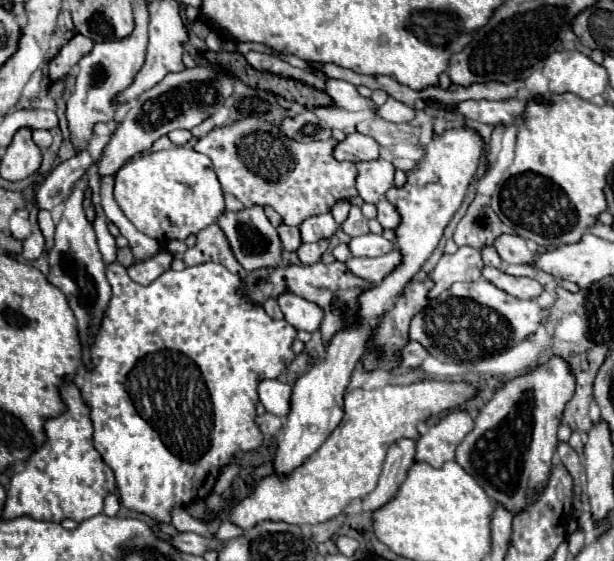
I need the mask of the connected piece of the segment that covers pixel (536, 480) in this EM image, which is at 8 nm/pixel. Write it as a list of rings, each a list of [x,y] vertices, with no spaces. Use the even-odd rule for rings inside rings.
[[[552,356],[548,362],[532,368],[528,374],[508,380],[502,388],[494,392],[492,400],[476,416],[474,430],[456,448],[456,462],[468,474],[472,474],[472,478],[476,478],[476,482],[484,488],[484,492],[492,500],[504,504],[510,512],[522,510],[526,504],[534,500],[532,490],[540,490],[550,476],[552,456],[558,444],[556,436],[558,424],[562,420],[564,406],[572,398],[574,390],[576,390],[576,378],[572,374],[570,364],[562,356]]]

